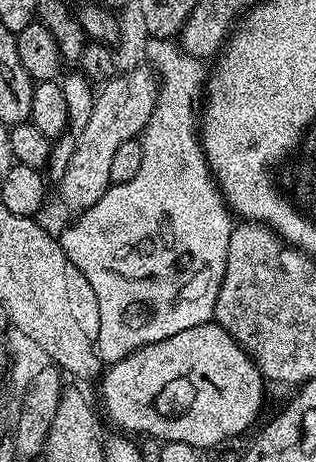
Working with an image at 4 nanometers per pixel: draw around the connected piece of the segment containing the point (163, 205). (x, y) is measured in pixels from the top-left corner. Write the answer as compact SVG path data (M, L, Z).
M155 38L147 41L148 49L144 56L149 65L154 69L158 77L158 87L156 89L156 105L150 114L150 122L144 127L142 133L142 166L138 166L138 174L130 178L130 182L121 184L112 184L90 206L85 212L79 213L76 220L64 233L59 233L58 239L66 258L86 274L86 282L90 282L90 290L94 290L94 298L98 298L98 314L100 315L100 325L98 326L98 338L96 339L96 353L100 356L105 365L118 362L126 358L134 350L142 346L150 346L154 342L162 342L162 338L170 338L170 334L179 334L181 330L190 330L190 326L202 326L209 323L215 317L216 303L218 302L218 290L222 286L222 278L226 270L226 250L230 250L230 234L234 227L234 216L230 211L224 194L216 183L211 168L208 166L208 160L204 157L204 148L200 144L200 134L198 131L198 109L202 104L202 93L206 88L206 68L204 68L199 59L195 56L189 56L177 43L171 39L158 40Z

